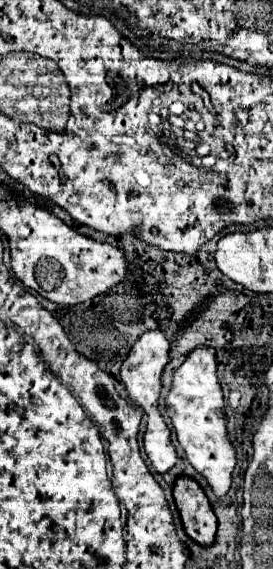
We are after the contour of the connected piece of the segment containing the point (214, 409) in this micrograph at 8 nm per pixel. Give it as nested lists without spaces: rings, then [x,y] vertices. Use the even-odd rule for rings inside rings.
[[[197,347],[195,351],[191,351],[185,363],[173,373],[173,387],[165,401],[165,409],[173,421],[177,439],[187,455],[187,461],[207,479],[213,493],[217,497],[223,497],[231,487],[231,473],[235,469],[237,457],[235,447],[231,445],[227,435],[225,401],[215,369],[215,349]]]

